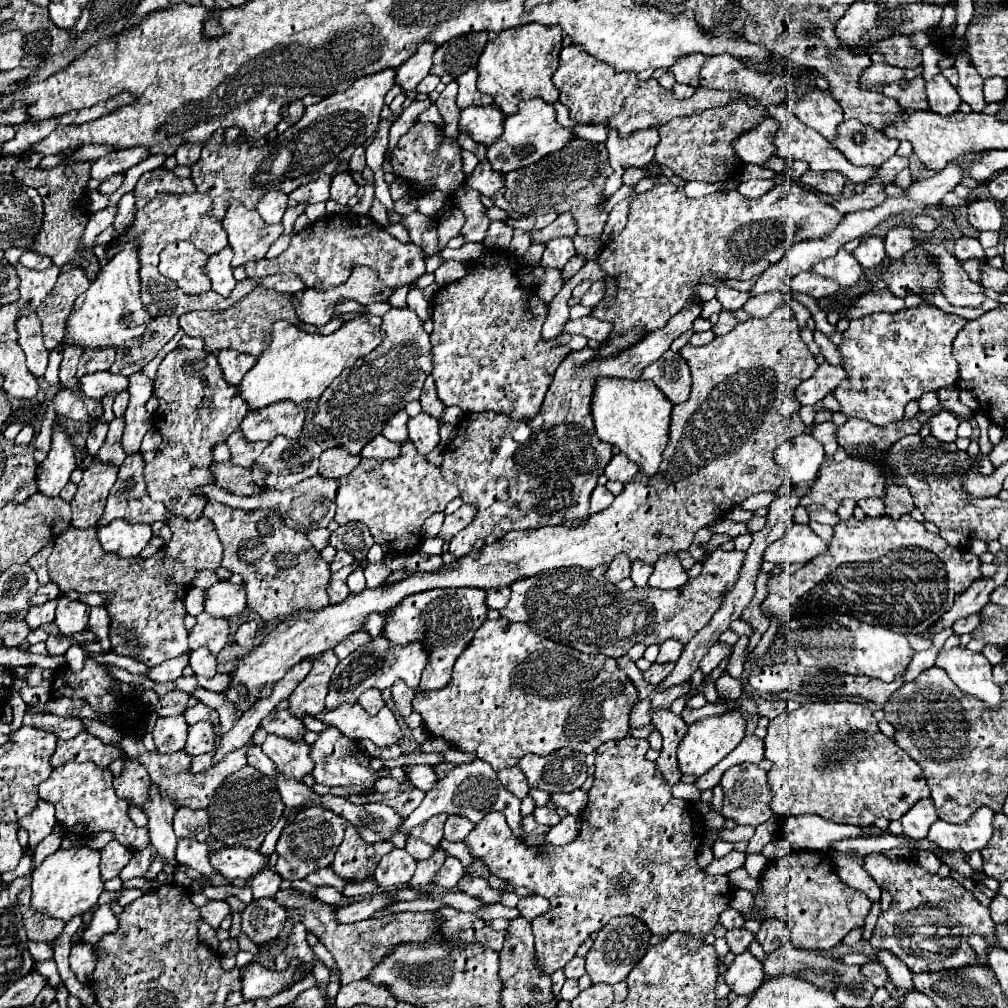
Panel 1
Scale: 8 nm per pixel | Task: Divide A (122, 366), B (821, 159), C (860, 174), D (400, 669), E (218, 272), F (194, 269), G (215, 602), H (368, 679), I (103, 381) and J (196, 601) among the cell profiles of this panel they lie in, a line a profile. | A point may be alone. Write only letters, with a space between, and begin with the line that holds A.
A
B C
D H
E
F
G
I
J

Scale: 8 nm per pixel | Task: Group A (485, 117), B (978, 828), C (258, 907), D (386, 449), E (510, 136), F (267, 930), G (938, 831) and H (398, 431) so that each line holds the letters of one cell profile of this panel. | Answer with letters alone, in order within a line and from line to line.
A
B G
C F
D
E
H

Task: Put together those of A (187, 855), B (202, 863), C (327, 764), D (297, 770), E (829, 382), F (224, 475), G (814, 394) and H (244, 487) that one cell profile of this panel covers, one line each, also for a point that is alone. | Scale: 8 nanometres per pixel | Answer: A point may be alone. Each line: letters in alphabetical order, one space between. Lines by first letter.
A B
C
D
E G
F H

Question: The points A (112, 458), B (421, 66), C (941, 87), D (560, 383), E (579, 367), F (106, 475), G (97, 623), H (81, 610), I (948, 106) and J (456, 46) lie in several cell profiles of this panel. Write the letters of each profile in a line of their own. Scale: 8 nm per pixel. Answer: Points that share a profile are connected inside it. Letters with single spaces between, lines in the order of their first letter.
A
B
C I
D E
F
G
H
J

